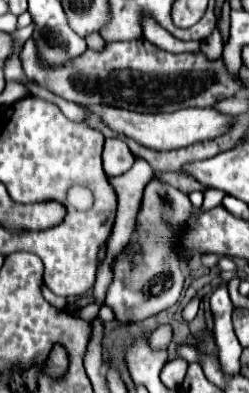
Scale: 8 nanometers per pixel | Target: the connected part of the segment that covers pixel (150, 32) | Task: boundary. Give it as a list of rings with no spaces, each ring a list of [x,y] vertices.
[[[142,17],[142,29],[144,29],[144,37],[158,45],[160,49],[168,49],[170,53],[186,53],[186,51],[198,51],[200,43],[184,43],[180,39],[176,39],[174,35],[170,35],[166,29],[162,29],[152,17]]]

